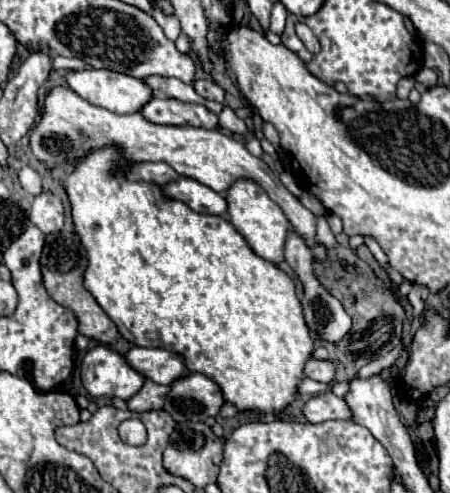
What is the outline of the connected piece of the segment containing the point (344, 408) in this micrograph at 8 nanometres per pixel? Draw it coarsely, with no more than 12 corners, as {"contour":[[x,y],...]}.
{"contour":[[331,390],[305,404],[311,424],[337,418],[349,420],[353,412]]}

